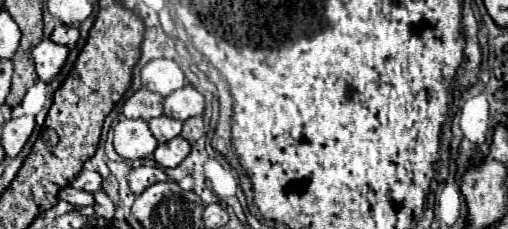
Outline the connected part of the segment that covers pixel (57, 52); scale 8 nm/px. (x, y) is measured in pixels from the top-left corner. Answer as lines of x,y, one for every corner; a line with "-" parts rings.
43,39
39,45
33,49
33,59
35,59
35,69
39,75
39,81
53,81
55,75
61,71
69,55
69,49
63,45
55,45
51,39

